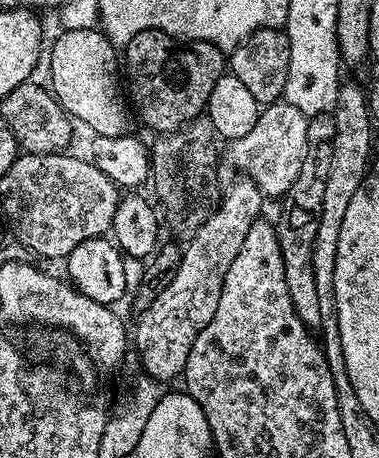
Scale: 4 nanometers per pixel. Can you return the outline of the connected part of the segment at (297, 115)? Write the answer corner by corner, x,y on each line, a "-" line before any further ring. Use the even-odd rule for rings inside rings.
279,102
267,104
258,113
252,130
238,140
229,141
230,160
243,172
245,179
261,190
263,197
285,197
304,166
308,150
308,126
305,112

